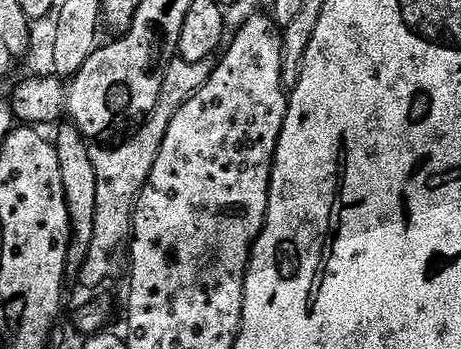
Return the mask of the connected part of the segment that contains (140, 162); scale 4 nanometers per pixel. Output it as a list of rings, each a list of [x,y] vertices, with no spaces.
[[[216,58],[201,59],[201,63],[189,63],[173,59],[167,64],[165,79],[161,87],[161,95],[157,99],[157,107],[142,118],[139,130],[128,141],[120,143],[116,149],[102,149],[99,143],[91,145],[93,172],[97,174],[97,219],[93,227],[93,243],[89,247],[89,255],[77,275],[87,289],[99,289],[110,277],[119,273],[119,268],[129,261],[125,246],[131,240],[135,203],[139,192],[145,187],[149,175],[153,171],[153,163],[157,163],[157,155],[161,151],[161,143],[165,139],[165,131],[169,131],[169,123],[173,115],[190,99],[213,75]]]

